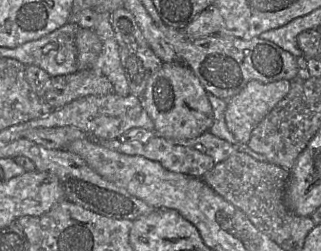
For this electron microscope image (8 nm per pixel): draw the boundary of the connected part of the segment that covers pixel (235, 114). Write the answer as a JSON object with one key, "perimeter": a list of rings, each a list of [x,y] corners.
{"perimeter":[[[251,80],[240,93],[227,101],[225,120],[229,131],[241,144],[247,144],[254,128],[284,99],[290,90],[290,80],[262,83]]]}

